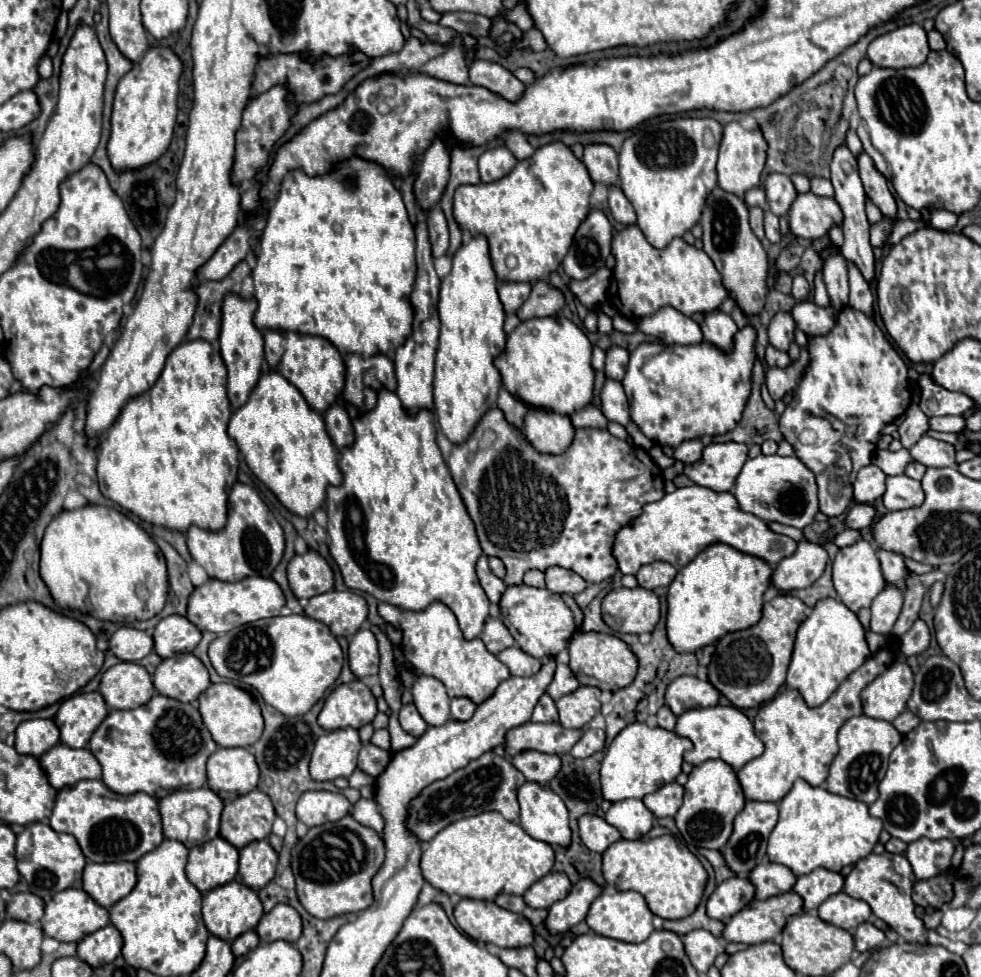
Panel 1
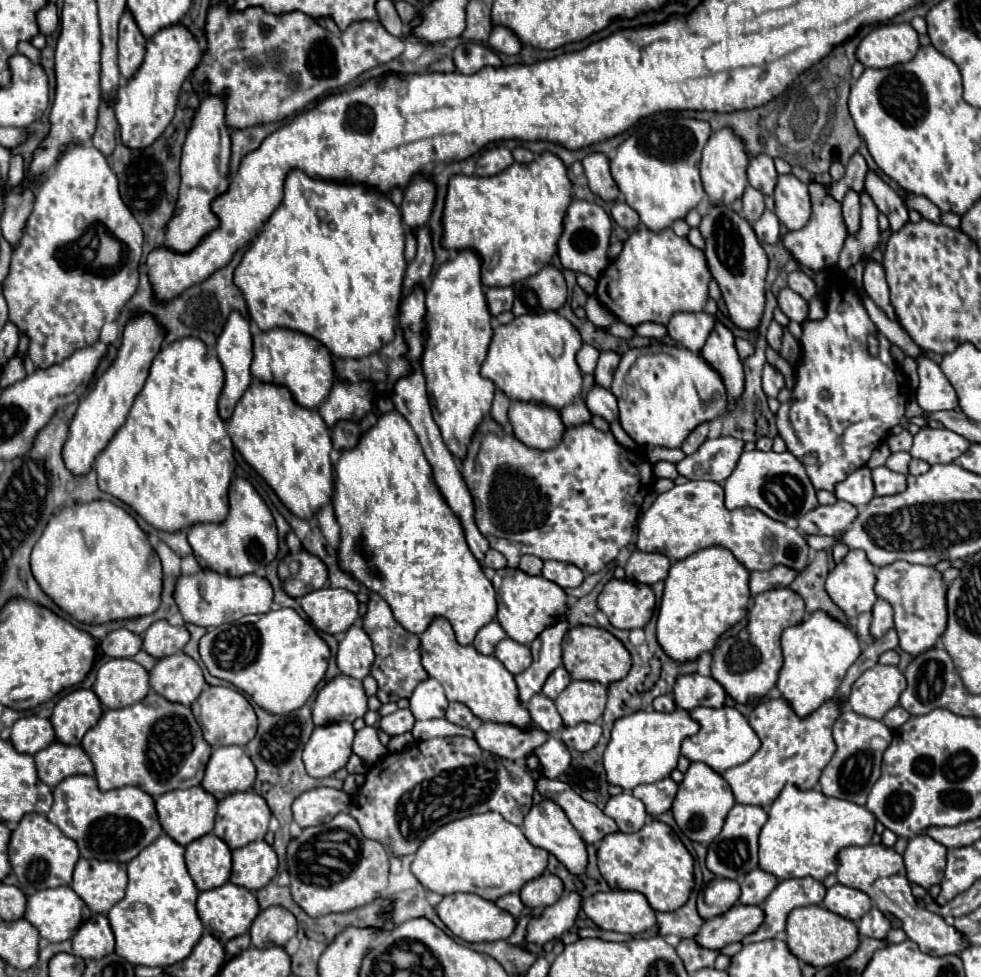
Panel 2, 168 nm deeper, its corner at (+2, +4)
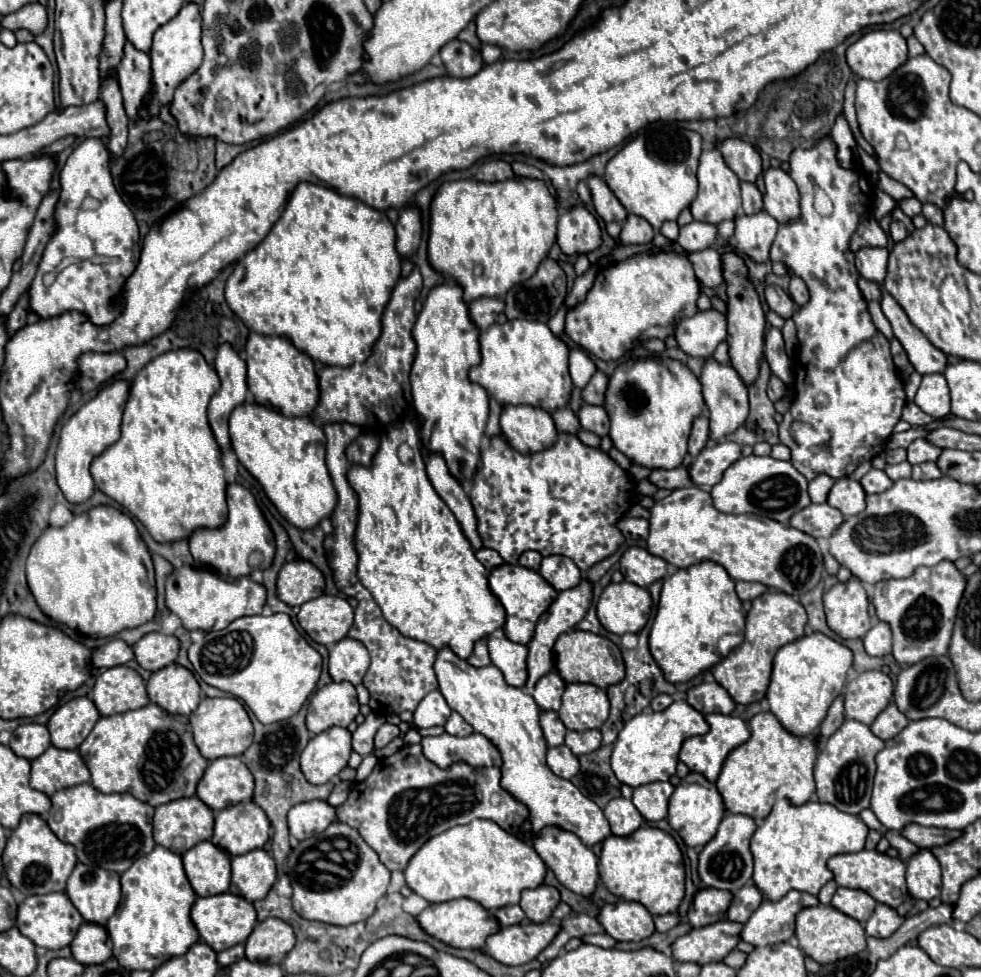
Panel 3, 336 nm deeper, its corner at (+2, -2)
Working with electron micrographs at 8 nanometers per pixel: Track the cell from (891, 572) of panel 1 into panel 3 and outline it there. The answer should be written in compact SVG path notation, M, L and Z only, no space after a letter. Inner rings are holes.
M952 562L932 568L916 568L912 576L882 580L872 586L872 604L878 620L890 624L894 634L892 654L900 664L916 664L928 656L942 656L948 650L958 602L964 592L964 576Z

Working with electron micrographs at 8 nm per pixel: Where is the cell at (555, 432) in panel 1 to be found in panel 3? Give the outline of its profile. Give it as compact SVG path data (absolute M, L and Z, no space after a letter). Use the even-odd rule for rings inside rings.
M504 406L500 416L508 444L522 454L536 454L550 448L558 436L550 412L530 406Z

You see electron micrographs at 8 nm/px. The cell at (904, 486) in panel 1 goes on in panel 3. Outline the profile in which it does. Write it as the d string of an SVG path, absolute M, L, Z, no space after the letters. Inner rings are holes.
M872 468L862 480L860 480L862 488L866 490L866 494L880 494L880 492L886 492L894 482L886 476L884 470L876 470Z

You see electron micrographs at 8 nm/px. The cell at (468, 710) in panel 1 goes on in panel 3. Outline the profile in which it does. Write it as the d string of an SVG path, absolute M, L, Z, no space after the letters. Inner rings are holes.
M452 712L452 716L448 718L444 730L452 736L470 736L474 732L474 728L458 712Z

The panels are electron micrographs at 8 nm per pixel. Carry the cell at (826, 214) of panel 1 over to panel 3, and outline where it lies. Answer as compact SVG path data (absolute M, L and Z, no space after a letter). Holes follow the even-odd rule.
M768 168L764 172L764 210L780 224L800 218L800 192L794 180L780 168Z

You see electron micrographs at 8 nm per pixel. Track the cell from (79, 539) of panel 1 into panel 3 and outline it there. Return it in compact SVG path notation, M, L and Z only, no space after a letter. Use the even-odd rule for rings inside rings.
M94 506L88 512L76 514L64 528L46 528L28 554L26 578L30 592L46 616L88 636L108 638L120 630L142 626L156 614L156 582L150 550L142 542L132 518L114 506Z

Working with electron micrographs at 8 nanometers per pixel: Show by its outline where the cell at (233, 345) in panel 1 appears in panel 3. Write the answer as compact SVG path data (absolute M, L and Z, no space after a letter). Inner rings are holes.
M222 344L222 348L218 348L216 354L214 368L220 376L222 386L208 404L208 420L222 452L226 452L230 448L230 434L228 434L230 412L244 402L248 392L246 362L230 344Z

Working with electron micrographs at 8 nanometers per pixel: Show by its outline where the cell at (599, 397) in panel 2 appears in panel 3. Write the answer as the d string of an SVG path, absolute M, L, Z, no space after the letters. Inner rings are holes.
M582 404L578 412L582 430L590 430L598 436L606 436L610 430L610 418L604 410L604 406L592 406L592 404Z

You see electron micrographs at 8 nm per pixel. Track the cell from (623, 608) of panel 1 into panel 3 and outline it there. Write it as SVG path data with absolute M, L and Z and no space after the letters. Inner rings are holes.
M630 582L608 584L598 600L598 620L612 634L640 632L650 616L652 598L646 588Z

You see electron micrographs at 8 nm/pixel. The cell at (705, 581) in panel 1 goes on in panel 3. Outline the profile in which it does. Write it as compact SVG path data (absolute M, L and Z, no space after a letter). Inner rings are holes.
M710 560L680 568L662 584L658 612L650 632L650 652L662 672L666 672L666 680L688 682L718 664L730 648L742 642L744 620L746 616L736 594L736 582L726 568Z

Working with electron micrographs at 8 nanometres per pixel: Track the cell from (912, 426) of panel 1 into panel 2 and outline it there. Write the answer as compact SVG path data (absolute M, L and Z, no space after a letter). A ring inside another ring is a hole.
M904 430L902 434L890 436L886 444L888 444L890 452L900 452L900 450L910 450L910 446L912 446L912 434L910 434L908 430Z

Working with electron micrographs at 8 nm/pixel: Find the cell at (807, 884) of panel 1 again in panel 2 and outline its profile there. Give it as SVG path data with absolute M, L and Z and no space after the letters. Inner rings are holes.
M788 878L778 882L778 886L770 892L770 896L762 904L762 910L766 914L762 926L754 934L746 936L742 944L774 938L778 932L786 928L786 918L794 908L822 904L824 894L826 888L814 878Z

